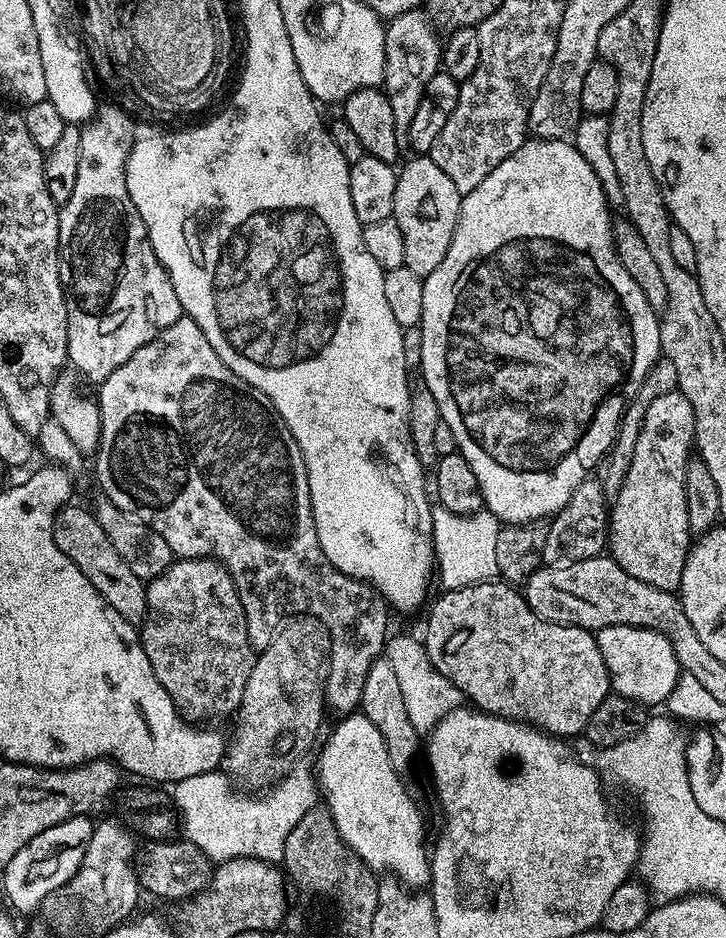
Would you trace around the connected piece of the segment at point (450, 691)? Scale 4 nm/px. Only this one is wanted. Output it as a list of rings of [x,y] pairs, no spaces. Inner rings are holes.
[[[389,635],[382,653],[383,659],[394,666],[394,674],[398,678],[398,687],[402,690],[402,702],[406,706],[406,714],[417,732],[427,734],[446,714],[461,707],[462,697],[458,686],[454,686],[445,676],[438,674],[428,660],[424,645],[412,636]]]

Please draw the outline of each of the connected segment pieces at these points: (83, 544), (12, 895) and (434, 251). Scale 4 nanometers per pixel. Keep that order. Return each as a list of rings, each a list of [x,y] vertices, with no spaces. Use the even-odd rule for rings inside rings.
[[[76,508],[73,512],[68,511],[61,511],[56,517],[54,525],[56,548],[62,550],[62,554],[66,554],[70,562],[74,562],[74,566],[82,572],[84,579],[92,583],[94,590],[98,590],[98,594],[108,603],[112,611],[117,612],[129,622],[143,621],[148,607],[144,597],[145,581],[137,578],[134,570],[126,566],[126,562],[116,553],[106,534],[101,532],[95,515],[89,509],[88,512],[84,508]]]
[[[72,816],[50,830],[42,830],[38,838],[30,838],[14,858],[10,866],[2,870],[4,896],[20,912],[35,913],[52,892],[59,890],[78,870],[82,854],[86,854],[86,842],[90,842],[94,824],[87,816]]]
[[[416,154],[411,158],[413,160],[406,161],[404,165],[401,163],[396,173],[392,219],[398,222],[398,230],[402,230],[402,242],[406,242],[404,267],[425,277],[438,270],[442,258],[446,258],[446,250],[450,250],[462,193],[432,161],[431,155]]]

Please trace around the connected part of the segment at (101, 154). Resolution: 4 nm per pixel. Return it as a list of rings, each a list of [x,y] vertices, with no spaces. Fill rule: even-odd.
[[[108,104],[103,108],[104,105],[80,128],[78,176],[70,198],[58,212],[58,259],[66,269],[62,283],[65,291],[64,304],[68,307],[67,363],[73,364],[86,379],[93,380],[93,385],[96,386],[103,384],[107,376],[114,374],[114,370],[118,370],[118,366],[122,366],[122,362],[126,362],[126,358],[134,354],[134,350],[146,346],[146,342],[150,342],[182,315],[168,272],[158,262],[148,241],[148,228],[136,213],[136,207],[132,205],[132,199],[128,197],[126,190],[124,167],[134,148],[134,120],[116,104]]]

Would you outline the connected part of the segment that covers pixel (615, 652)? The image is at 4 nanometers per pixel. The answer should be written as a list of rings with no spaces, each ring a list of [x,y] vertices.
[[[606,626],[595,629],[594,635],[598,650],[602,650],[602,662],[606,662],[608,683],[615,695],[634,700],[641,706],[667,702],[682,669],[666,634],[638,626]]]

